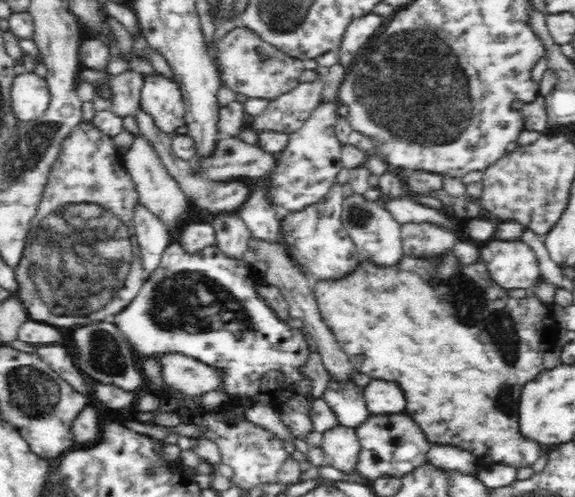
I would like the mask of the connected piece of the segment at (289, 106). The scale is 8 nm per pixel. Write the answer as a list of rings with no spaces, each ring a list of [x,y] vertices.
[[[324,80],[300,82],[282,95],[269,99],[260,115],[253,117],[251,128],[258,134],[264,131],[291,134],[303,126],[309,111],[322,97]]]

